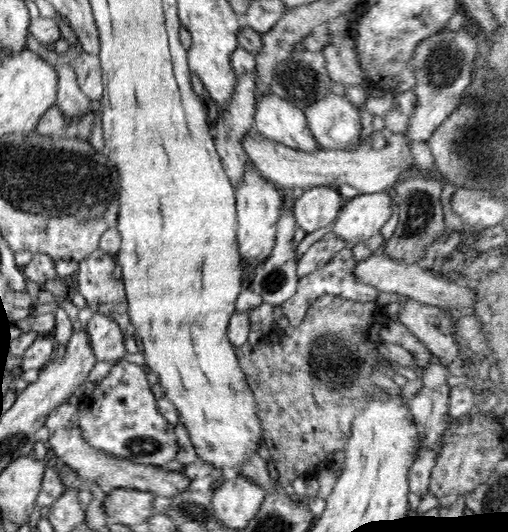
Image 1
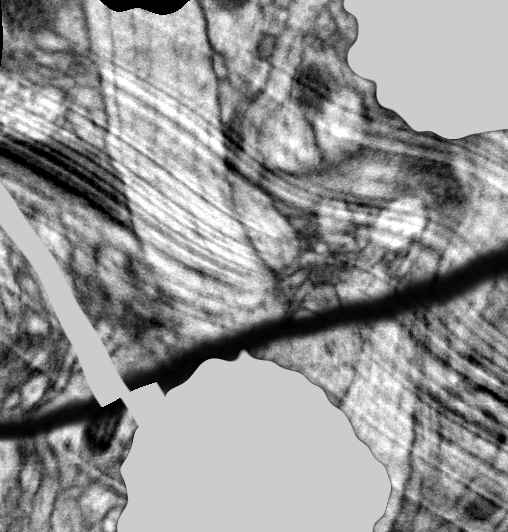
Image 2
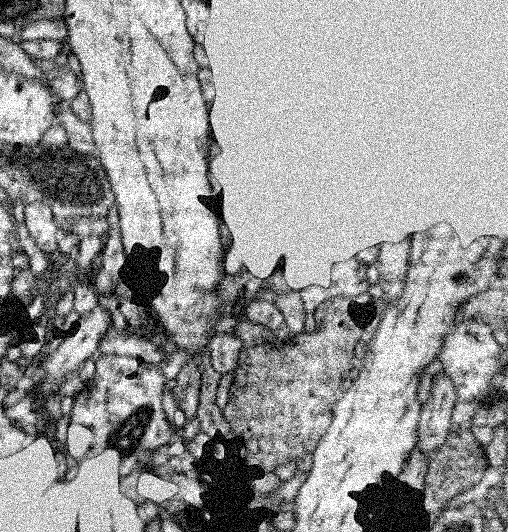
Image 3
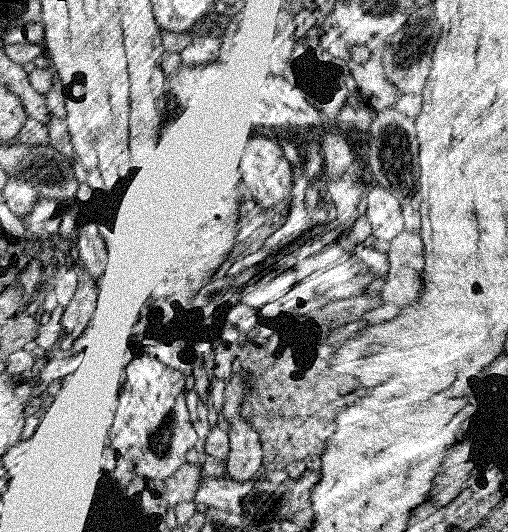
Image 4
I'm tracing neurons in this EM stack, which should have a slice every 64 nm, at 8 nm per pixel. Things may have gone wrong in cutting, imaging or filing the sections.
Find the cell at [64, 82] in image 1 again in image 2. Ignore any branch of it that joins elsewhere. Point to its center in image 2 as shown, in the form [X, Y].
[78, 117]

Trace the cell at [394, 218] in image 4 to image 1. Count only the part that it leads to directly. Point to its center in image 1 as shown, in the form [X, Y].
[364, 215]

